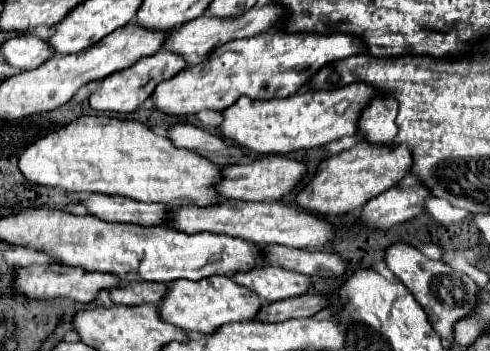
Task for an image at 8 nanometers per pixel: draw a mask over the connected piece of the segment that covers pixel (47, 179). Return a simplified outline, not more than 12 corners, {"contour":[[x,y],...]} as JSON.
{"contour":[[79,116],[29,144],[35,184],[101,220],[207,206],[219,166],[137,120]]}

